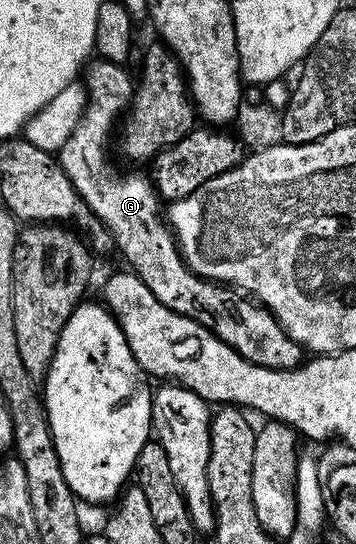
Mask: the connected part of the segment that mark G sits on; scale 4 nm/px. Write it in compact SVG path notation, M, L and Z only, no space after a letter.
M102 57L96 60L96 63L88 62L85 67L87 107L83 117L57 152L61 169L75 186L76 193L91 214L111 232L117 251L119 247L120 253L127 258L126 266L166 308L212 328L219 339L254 364L279 370L300 366L302 347L289 338L266 307L253 301L237 300L232 288L204 279L187 266L161 214L161 207L159 211L159 192L150 178L139 171L131 171L127 176L115 176L107 160L106 147L121 113L128 110L133 94L133 79L127 76L126 66L111 63Z

